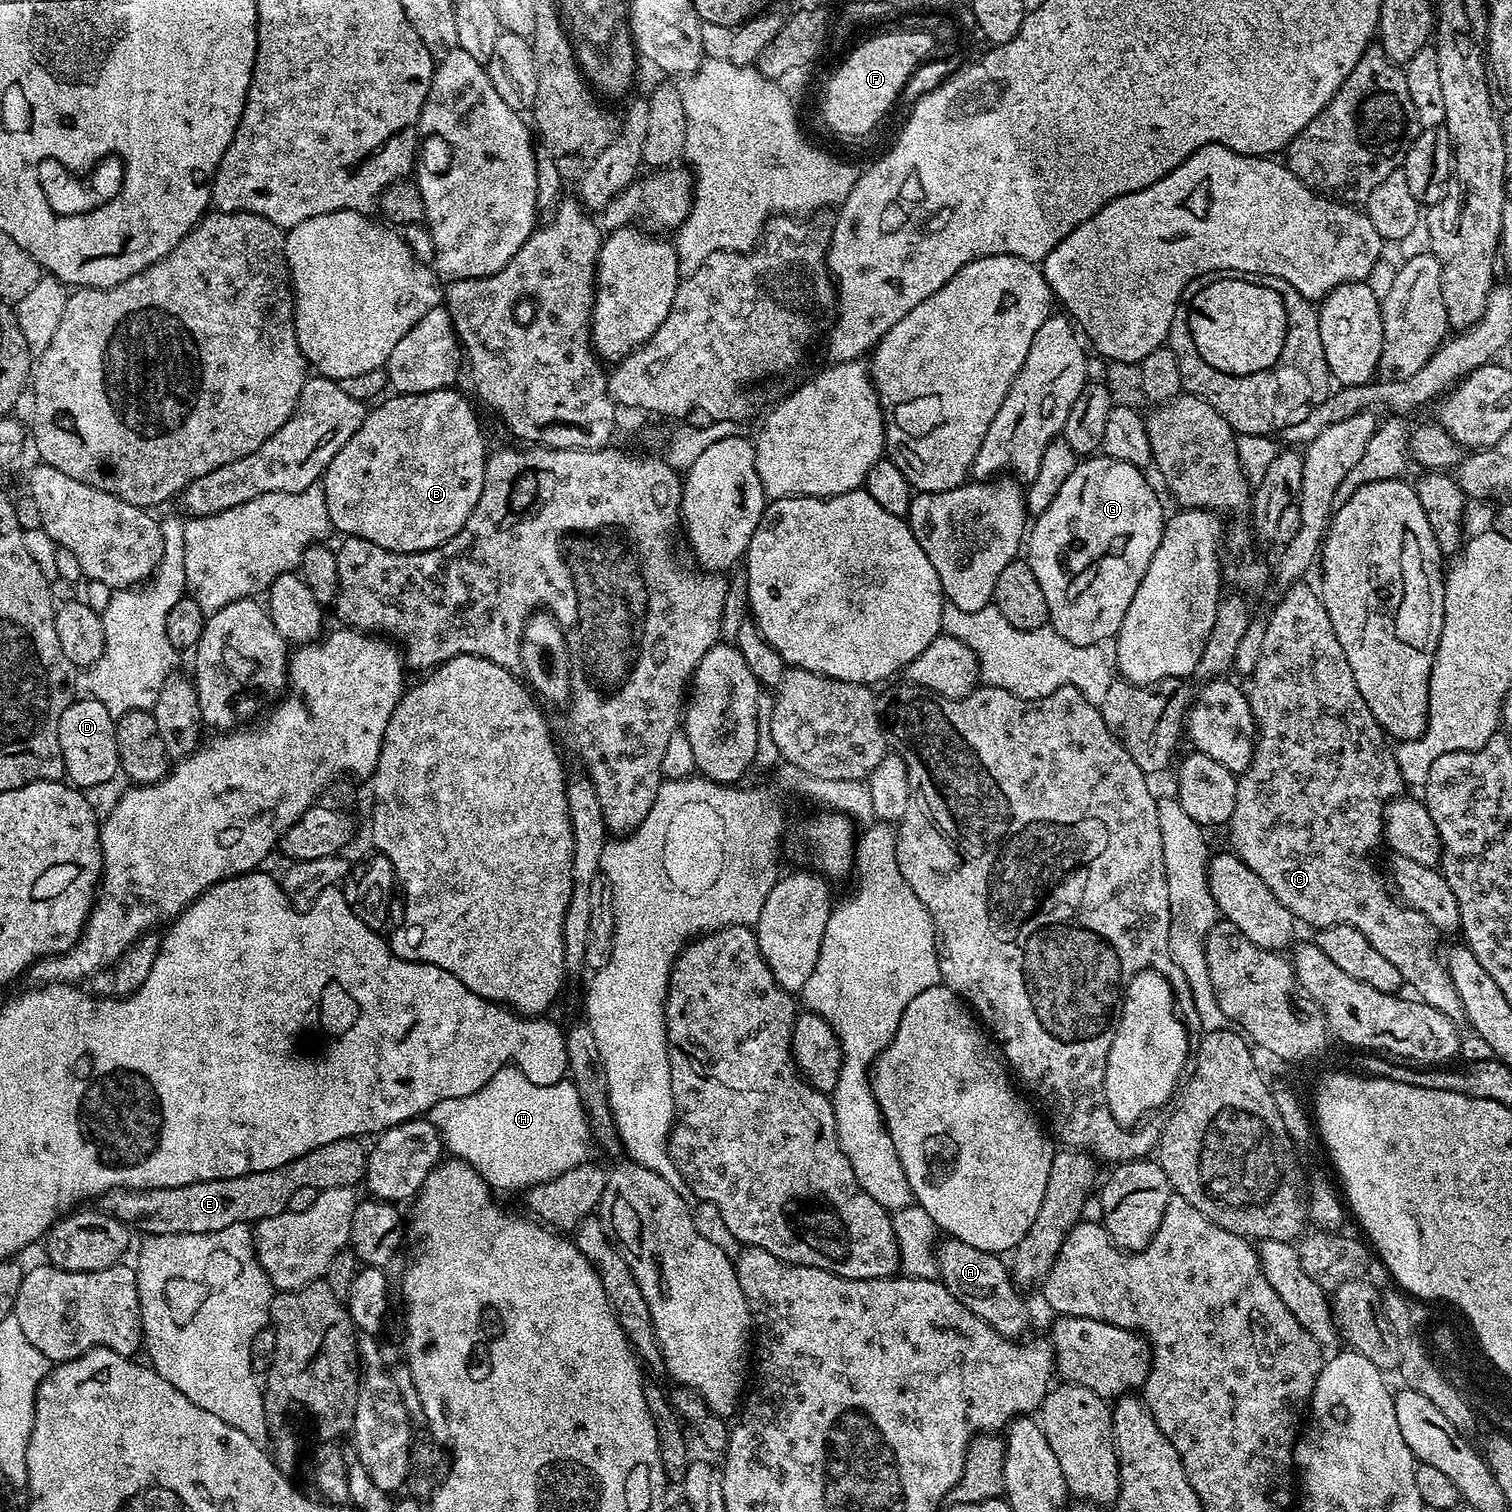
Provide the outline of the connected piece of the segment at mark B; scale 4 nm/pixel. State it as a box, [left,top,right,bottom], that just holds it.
[322,387,486,552]

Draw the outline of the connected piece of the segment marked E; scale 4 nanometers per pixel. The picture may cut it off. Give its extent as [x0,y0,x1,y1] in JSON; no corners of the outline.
[98,1138,368,1236]

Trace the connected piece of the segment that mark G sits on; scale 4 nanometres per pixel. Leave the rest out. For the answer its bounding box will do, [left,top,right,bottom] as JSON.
[1026,454,1166,646]

